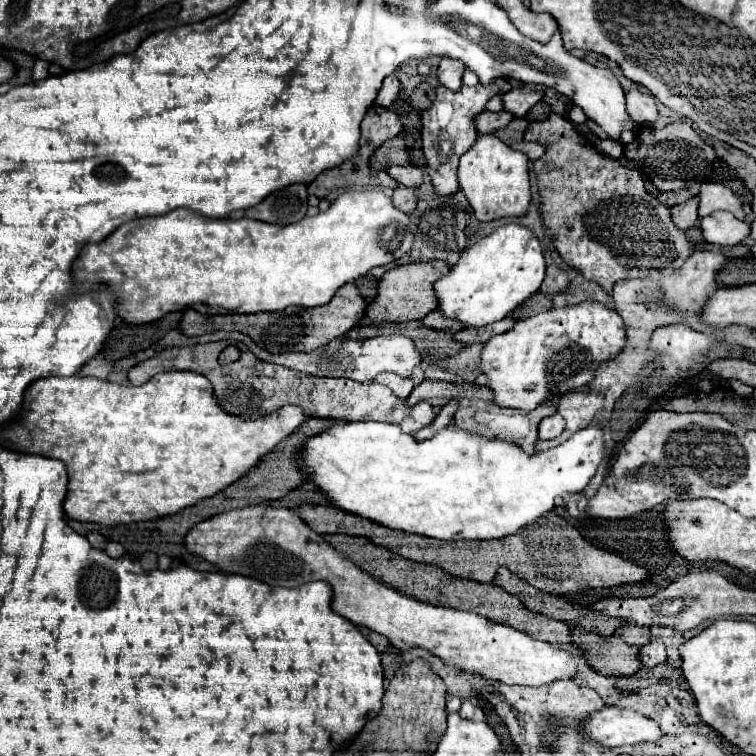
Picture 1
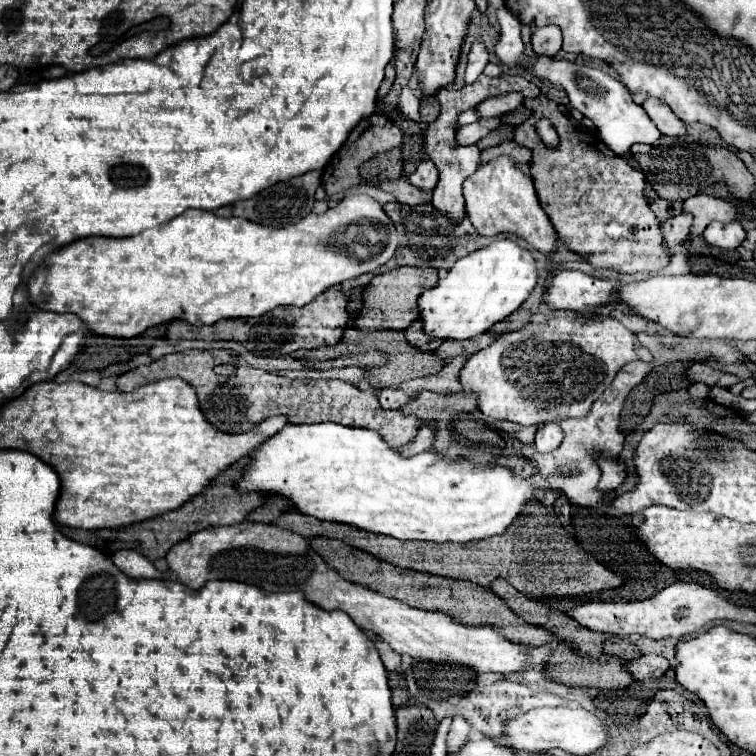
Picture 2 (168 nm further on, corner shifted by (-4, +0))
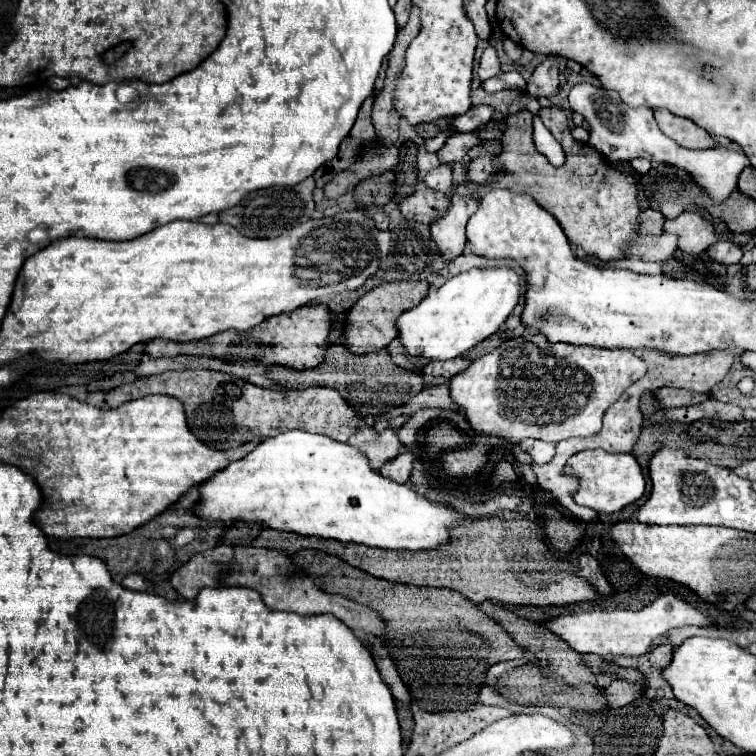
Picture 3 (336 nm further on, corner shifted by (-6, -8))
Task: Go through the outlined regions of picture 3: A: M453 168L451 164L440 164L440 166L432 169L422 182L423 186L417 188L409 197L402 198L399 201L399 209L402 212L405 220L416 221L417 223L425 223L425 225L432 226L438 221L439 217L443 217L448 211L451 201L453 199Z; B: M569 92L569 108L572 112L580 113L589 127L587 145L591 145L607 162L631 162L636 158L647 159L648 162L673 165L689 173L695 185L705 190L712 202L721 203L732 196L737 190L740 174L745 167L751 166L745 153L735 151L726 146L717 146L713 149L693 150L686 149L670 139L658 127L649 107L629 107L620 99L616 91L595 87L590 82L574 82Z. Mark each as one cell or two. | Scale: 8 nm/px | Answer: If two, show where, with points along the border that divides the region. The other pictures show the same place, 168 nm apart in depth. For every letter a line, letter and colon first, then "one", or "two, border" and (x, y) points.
A: two, border (423, 186), (441, 191), (451, 189)
B: one

